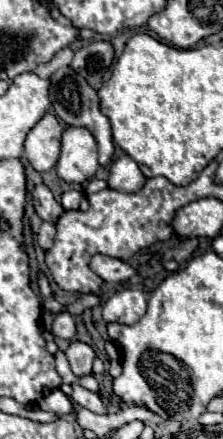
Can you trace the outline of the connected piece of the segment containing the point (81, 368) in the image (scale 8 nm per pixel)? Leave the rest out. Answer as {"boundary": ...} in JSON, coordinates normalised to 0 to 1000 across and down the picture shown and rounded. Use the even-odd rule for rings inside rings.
{"boundary":[[[318,777],[318,786],[309,786],[309,795],[291,800],[291,809],[300,809],[300,818],[309,818],[318,845],[327,845],[345,859],[408,854],[408,831],[417,831],[426,804],[417,804],[417,795],[408,795],[390,781]]]}

